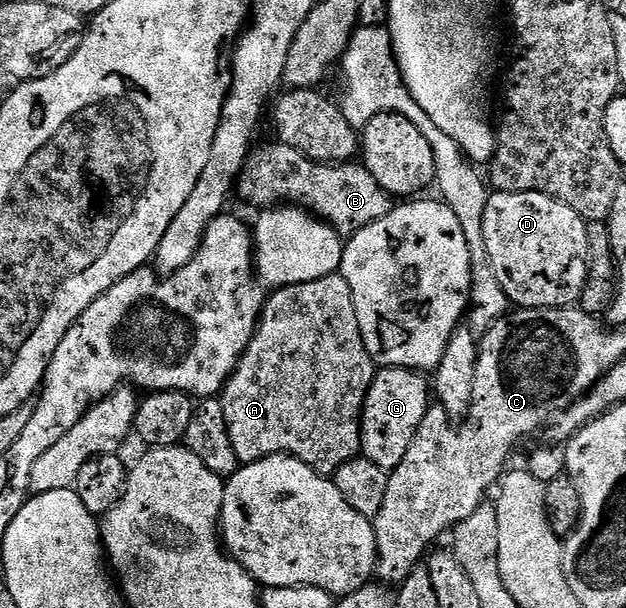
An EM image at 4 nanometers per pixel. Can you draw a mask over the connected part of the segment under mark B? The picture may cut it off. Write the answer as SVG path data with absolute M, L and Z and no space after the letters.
M279 141L251 150L238 175L236 195L257 209L297 205L325 219L343 237L360 233L360 229L380 221L392 209L392 197L361 162L321 163Z

